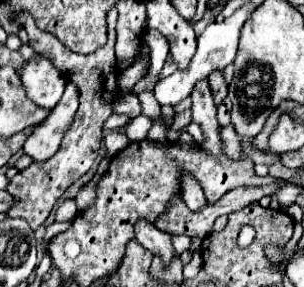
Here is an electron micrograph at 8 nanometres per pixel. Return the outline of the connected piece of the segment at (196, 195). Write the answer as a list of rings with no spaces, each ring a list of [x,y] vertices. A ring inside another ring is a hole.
[[[187,175],[187,179],[183,179],[183,191],[181,191],[181,199],[191,205],[191,209],[201,209],[207,199],[203,195],[203,189],[195,183],[195,179],[191,179],[191,175]]]

